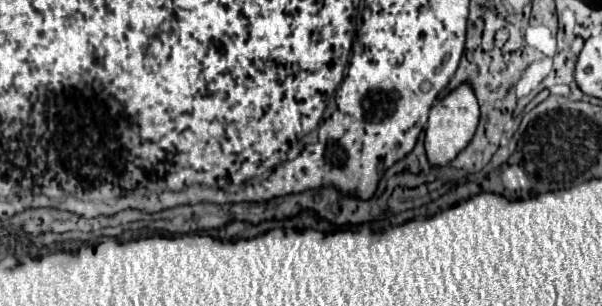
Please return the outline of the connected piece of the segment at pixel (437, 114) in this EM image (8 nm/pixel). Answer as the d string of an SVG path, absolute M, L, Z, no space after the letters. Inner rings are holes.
M463 83L455 91L451 91L447 97L436 100L429 113L429 121L425 127L425 151L427 159L435 167L445 167L449 165L459 151L467 147L467 143L473 139L473 133L479 123L479 105L477 97L473 95L473 89Z

